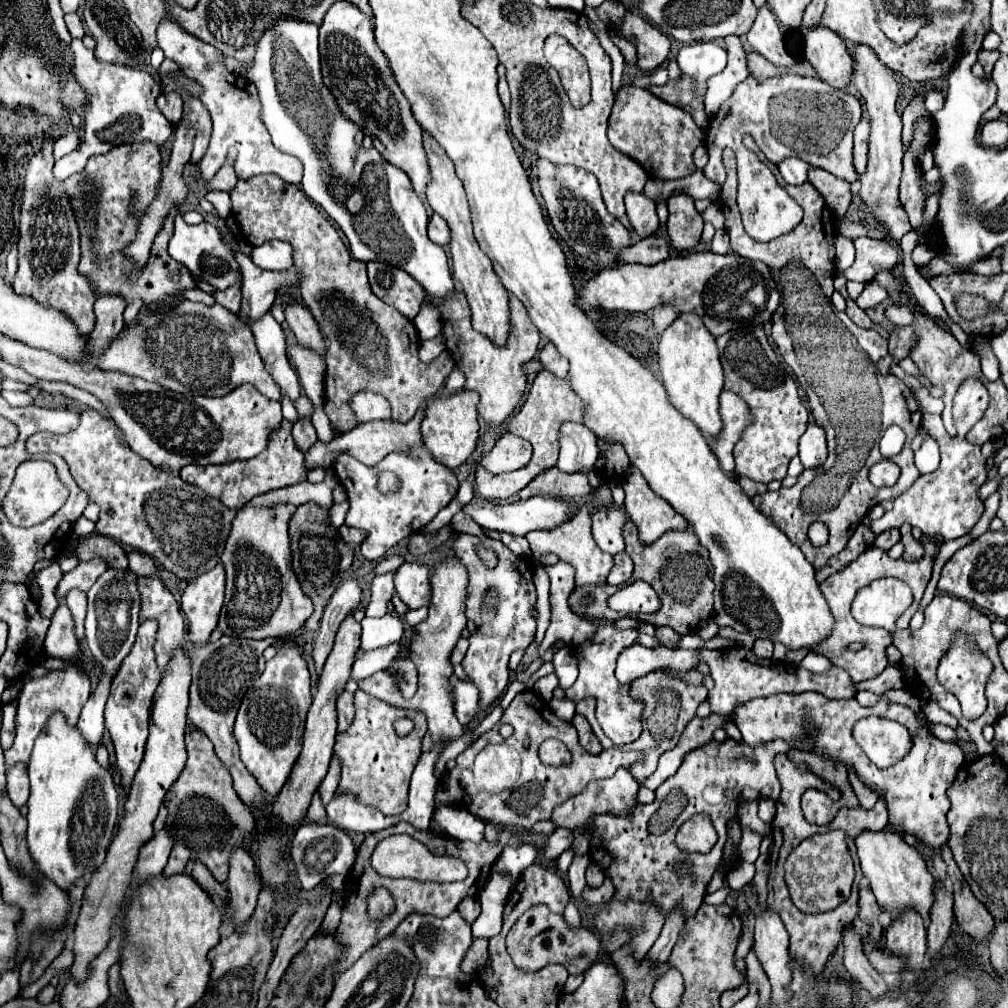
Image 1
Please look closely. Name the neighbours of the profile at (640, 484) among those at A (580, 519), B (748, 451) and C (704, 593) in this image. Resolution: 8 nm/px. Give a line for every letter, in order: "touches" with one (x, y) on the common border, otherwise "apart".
A: apart
B: apart
C: touches (659, 537)

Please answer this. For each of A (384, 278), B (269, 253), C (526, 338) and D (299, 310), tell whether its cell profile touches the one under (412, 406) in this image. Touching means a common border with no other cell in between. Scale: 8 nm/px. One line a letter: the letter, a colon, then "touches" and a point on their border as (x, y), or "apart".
A: touches (381, 299)
B: touches (280, 240)
C: touches (451, 357)
D: touches (319, 330)

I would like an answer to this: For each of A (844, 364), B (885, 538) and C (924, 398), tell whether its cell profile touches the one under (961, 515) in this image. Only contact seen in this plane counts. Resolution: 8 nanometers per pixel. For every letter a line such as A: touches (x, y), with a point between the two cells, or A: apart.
A: touches (908, 486)
B: touches (887, 529)
C: touches (931, 413)

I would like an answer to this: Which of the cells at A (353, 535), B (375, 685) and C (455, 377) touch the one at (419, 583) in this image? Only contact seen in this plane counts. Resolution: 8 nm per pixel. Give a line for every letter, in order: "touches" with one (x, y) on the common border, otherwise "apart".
A: apart
B: touches (431, 587)
C: apart

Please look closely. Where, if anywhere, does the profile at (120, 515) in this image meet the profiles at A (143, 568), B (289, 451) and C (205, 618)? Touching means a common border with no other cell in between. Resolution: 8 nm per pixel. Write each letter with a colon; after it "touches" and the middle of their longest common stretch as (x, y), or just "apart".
A: touches (146, 554)
B: touches (206, 492)
C: touches (203, 572)

